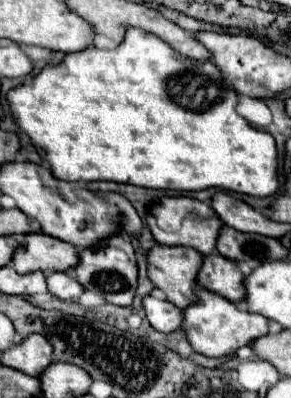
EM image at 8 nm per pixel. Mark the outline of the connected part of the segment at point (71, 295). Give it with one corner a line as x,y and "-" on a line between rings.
49,273
45,277
45,283
53,295
65,301
77,301
79,295
83,293
83,287
69,273

